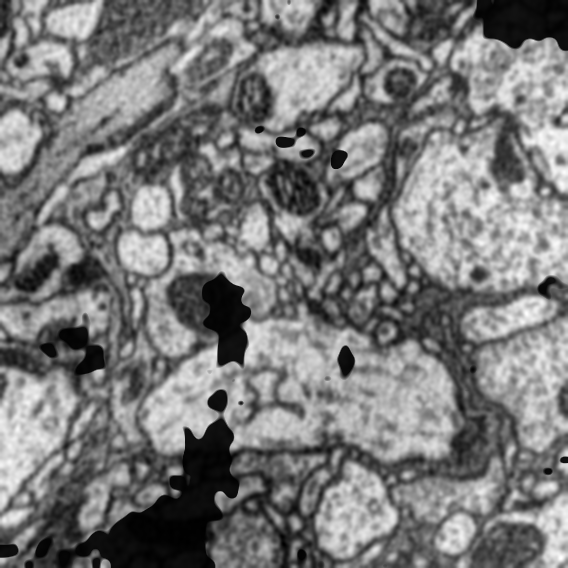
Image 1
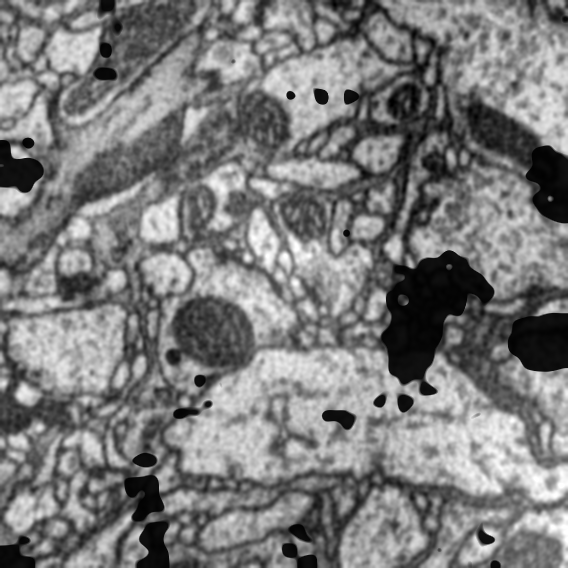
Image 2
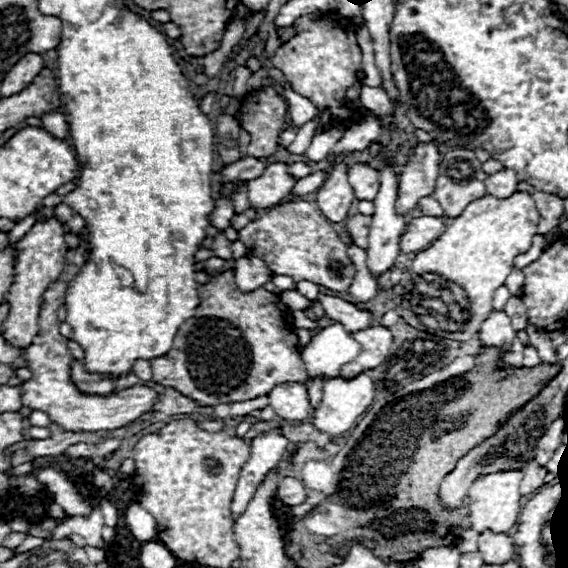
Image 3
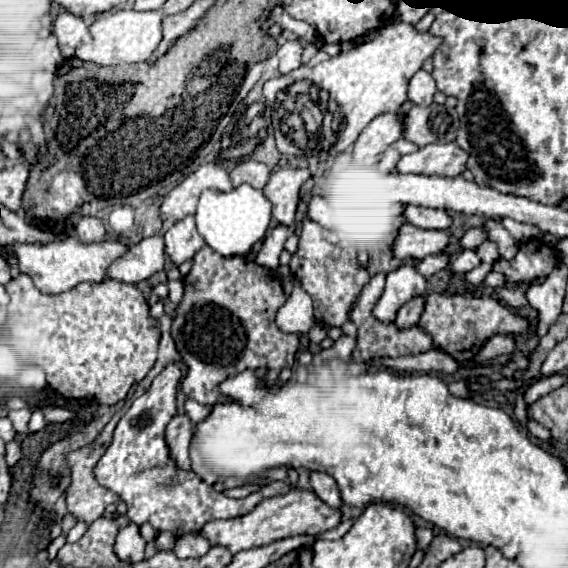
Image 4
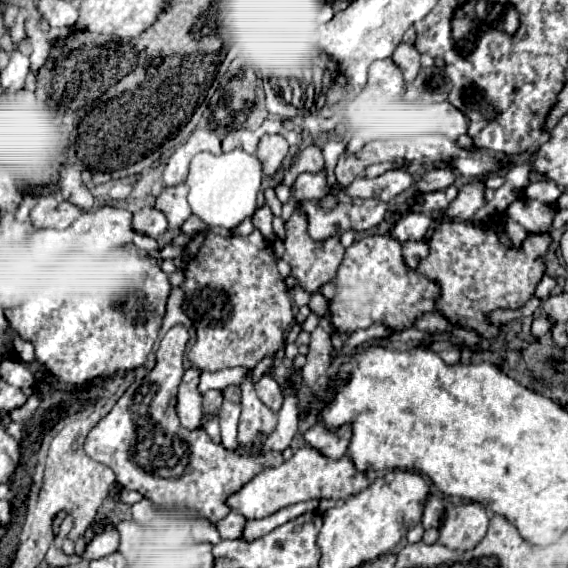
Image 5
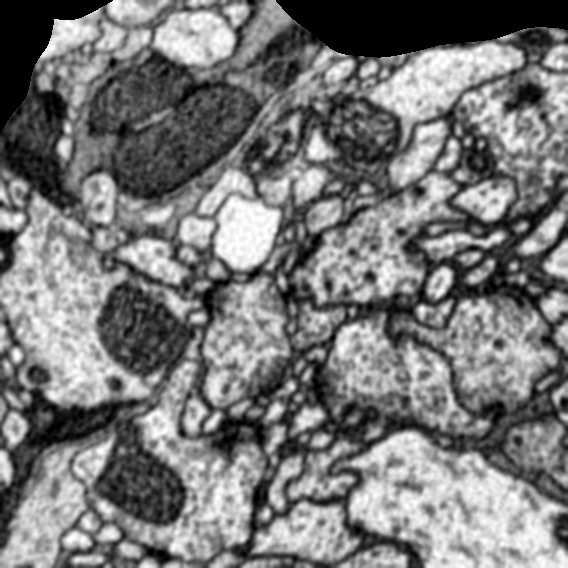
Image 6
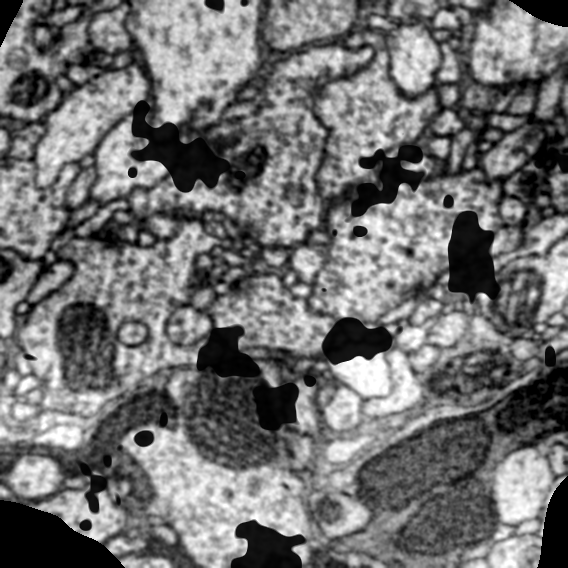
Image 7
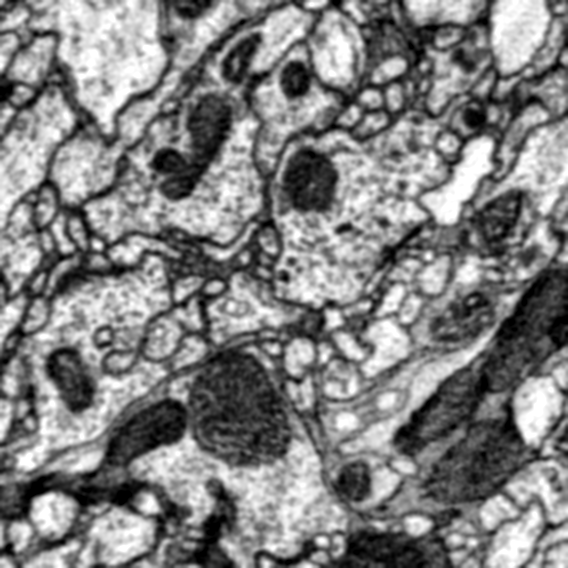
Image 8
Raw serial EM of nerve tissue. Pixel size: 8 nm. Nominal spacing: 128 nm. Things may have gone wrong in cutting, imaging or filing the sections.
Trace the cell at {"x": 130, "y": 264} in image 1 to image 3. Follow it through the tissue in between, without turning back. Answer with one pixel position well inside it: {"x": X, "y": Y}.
{"x": 291, "y": 401}

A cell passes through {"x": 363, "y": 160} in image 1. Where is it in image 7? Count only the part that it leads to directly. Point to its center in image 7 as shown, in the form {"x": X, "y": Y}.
{"x": 515, "y": 149}

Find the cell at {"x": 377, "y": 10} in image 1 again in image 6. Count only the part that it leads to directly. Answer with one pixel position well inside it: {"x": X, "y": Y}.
{"x": 449, "y": 160}

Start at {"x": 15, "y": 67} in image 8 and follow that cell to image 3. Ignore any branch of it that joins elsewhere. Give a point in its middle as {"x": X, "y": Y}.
{"x": 17, "y": 79}

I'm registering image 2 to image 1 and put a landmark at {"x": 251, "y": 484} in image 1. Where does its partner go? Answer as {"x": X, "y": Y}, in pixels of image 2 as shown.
{"x": 272, "y": 509}

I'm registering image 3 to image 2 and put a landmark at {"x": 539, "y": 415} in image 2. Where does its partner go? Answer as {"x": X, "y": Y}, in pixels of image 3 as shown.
{"x": 153, "y": 26}

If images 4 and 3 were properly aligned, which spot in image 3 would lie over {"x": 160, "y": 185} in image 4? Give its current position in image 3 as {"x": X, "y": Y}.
{"x": 356, "y": 429}

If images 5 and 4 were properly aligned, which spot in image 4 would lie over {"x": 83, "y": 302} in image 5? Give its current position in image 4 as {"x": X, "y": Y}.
{"x": 90, "y": 326}

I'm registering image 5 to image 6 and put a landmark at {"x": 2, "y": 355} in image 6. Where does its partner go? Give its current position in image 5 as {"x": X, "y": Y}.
{"x": 3, "y": 344}

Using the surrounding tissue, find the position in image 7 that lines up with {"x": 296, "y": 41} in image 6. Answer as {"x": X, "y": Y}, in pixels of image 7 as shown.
{"x": 553, "y": 408}

